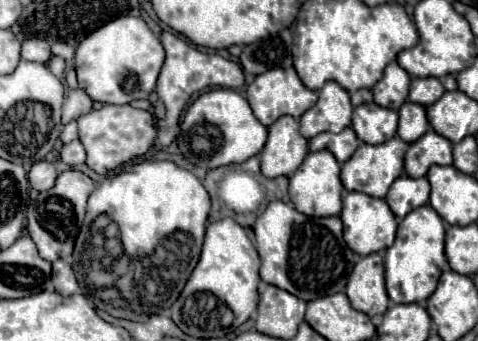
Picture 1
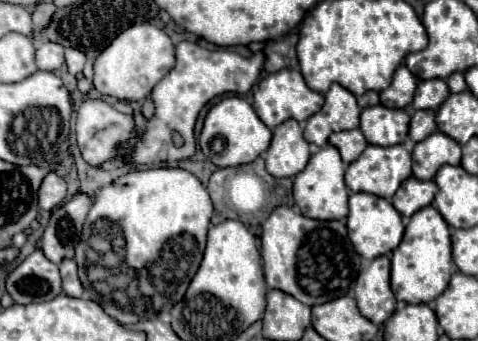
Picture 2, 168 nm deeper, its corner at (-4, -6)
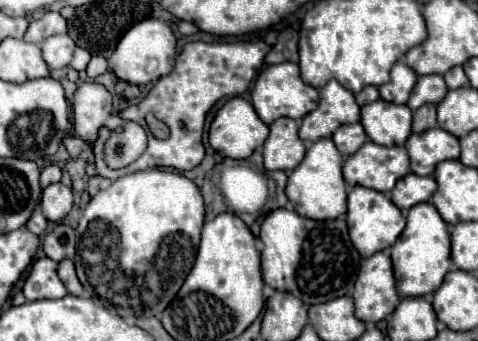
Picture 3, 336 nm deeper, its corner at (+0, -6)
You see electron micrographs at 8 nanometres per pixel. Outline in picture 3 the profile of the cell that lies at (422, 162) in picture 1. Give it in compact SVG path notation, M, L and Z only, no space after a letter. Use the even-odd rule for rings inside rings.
M441 128L411 134L405 148L411 160L411 172L419 176L431 176L439 162L459 158L459 140Z

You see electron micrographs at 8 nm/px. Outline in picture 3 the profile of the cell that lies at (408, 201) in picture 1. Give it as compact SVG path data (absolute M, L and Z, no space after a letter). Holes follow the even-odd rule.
M409 172L391 190L391 202L399 210L409 210L415 204L427 202L435 190L437 190L437 182L431 176L417 176L417 174Z

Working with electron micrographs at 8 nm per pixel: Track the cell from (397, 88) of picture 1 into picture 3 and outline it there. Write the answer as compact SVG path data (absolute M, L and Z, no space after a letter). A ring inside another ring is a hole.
M397 62L391 70L391 80L383 86L379 86L379 94L383 100L393 102L393 104L405 104L413 86L417 82L417 74L409 70L403 62Z

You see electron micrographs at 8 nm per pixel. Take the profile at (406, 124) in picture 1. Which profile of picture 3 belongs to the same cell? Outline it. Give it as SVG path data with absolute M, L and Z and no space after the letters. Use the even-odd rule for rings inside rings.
M425 104L419 110L413 112L413 132L421 134L429 128L435 128L435 106L433 104Z

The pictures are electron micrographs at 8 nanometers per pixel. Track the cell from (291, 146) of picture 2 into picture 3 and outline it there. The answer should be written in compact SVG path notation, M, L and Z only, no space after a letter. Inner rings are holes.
M279 118L269 126L269 138L263 146L263 164L269 172L293 170L305 156L305 144L297 136L293 118Z

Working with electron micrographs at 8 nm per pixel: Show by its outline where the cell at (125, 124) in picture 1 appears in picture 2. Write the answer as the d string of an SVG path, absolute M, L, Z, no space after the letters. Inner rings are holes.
M85 98L81 108L77 110L77 122L75 122L75 136L79 150L91 166L101 166L105 160L115 158L123 146L129 144L129 140L135 136L135 122L131 114L117 112L111 104L99 98Z

